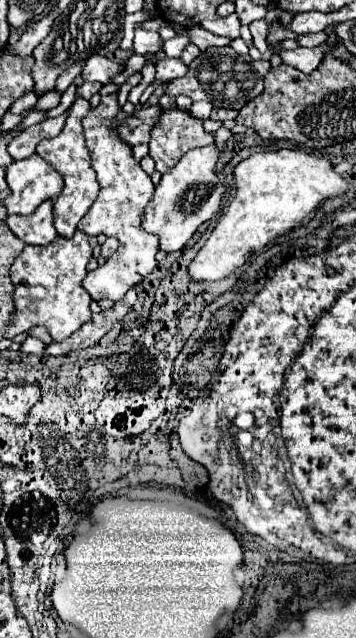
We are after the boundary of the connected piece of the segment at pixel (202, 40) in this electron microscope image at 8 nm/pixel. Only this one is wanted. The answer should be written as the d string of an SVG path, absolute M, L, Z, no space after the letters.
M190 27L187 30L187 34L191 43L197 45L197 47L203 52L209 47L224 47L231 43L231 40L227 37L213 35L201 27Z

